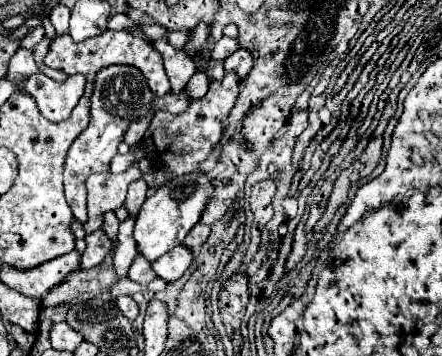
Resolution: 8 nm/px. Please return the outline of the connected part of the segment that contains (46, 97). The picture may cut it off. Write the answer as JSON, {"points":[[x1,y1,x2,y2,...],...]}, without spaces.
{"points":[[45,74,31,76,23,86,33,98,47,120,61,122,71,116,85,90,85,76,73,74,63,82,57,82]]}

